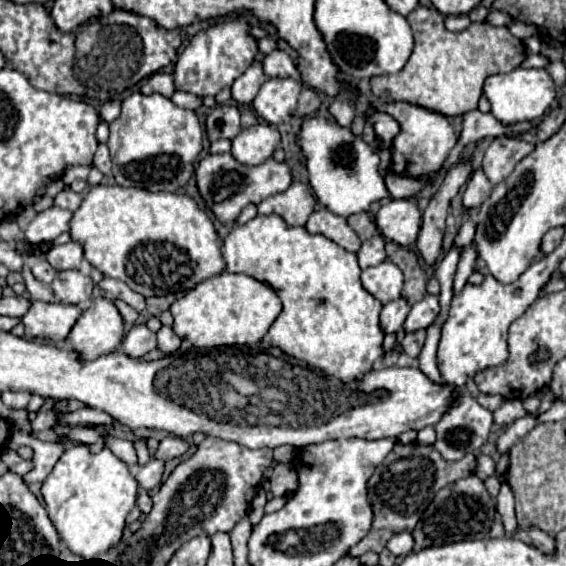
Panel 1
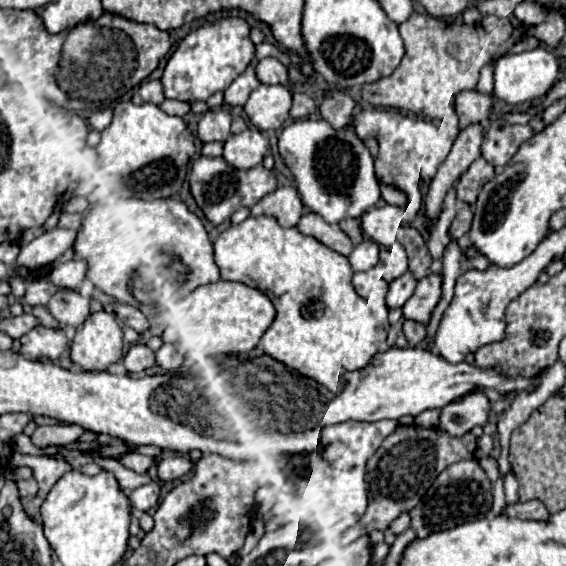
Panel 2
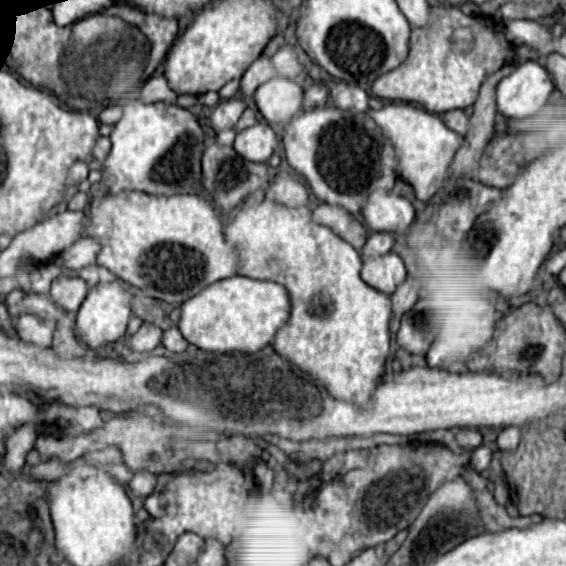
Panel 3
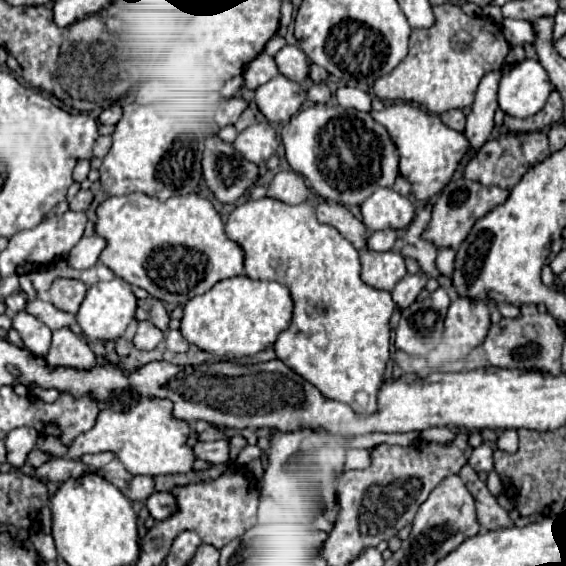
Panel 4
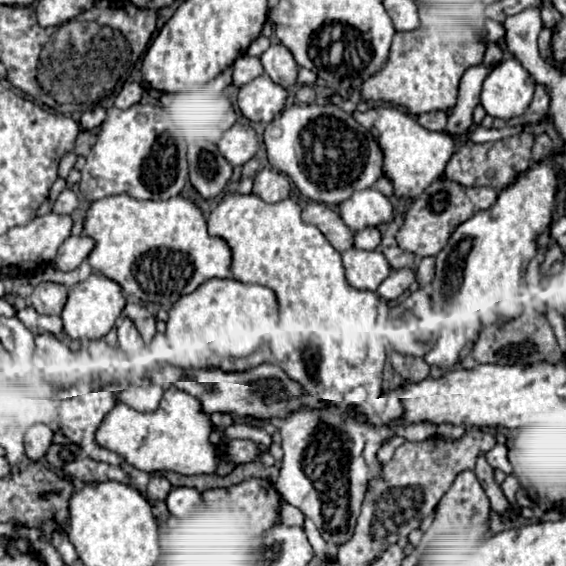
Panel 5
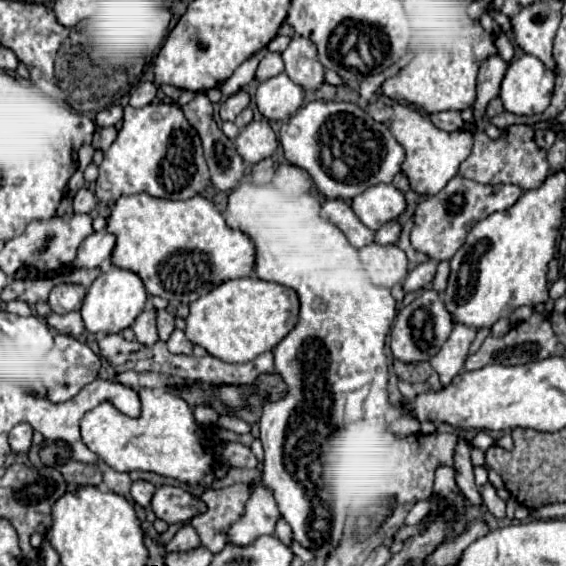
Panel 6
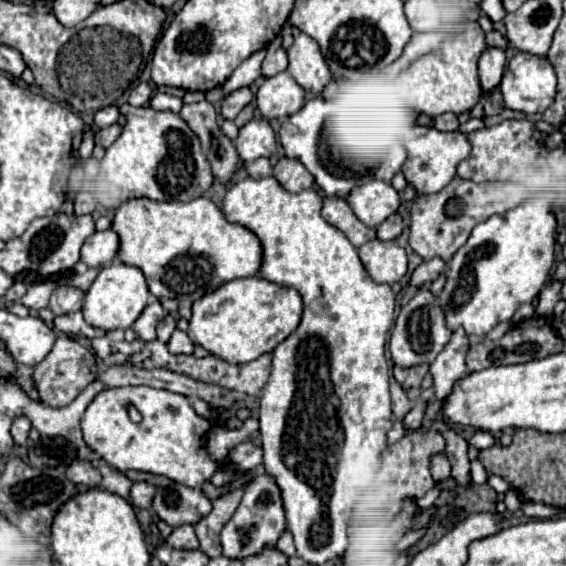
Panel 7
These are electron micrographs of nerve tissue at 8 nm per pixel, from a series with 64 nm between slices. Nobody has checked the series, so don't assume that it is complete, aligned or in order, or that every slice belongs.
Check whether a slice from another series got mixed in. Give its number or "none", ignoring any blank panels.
none

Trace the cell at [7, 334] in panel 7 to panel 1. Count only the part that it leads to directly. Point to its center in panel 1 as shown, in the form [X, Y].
[52, 321]

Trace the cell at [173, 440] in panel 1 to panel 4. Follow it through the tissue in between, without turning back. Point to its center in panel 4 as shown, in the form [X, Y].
[215, 452]

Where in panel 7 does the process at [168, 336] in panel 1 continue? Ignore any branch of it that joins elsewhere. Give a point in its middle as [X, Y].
[179, 343]

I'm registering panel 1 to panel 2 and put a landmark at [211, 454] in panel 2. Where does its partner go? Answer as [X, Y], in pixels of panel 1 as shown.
[213, 435]

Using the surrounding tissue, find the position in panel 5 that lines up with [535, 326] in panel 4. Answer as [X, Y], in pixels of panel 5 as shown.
[532, 324]

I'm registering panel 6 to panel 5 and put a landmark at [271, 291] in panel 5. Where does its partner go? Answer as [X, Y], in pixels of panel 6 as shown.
[288, 289]

